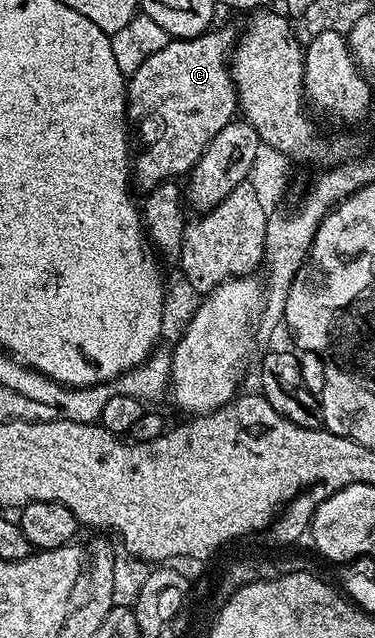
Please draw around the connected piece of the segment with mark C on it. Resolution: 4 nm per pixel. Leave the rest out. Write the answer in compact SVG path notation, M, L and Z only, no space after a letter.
M216 28L202 32L191 40L170 39L163 50L151 54L151 58L147 58L147 62L143 62L143 66L139 66L139 70L128 77L127 96L132 107L134 104L141 108L143 115L150 116L161 127L161 137L138 160L136 157L132 165L131 176L138 189L148 190L164 180L184 177L193 169L195 162L199 162L211 138L215 138L215 134L219 134L219 130L223 130L223 126L227 126L238 115L237 91L227 63L235 47L235 32L233 36L229 28Z

